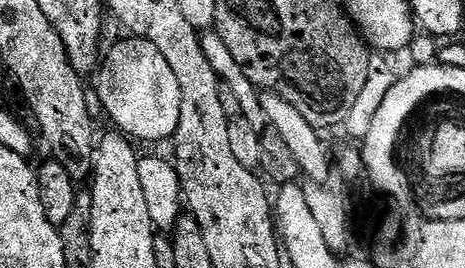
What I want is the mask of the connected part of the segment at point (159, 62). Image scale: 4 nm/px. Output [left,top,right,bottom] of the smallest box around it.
[97,35,178,142]

